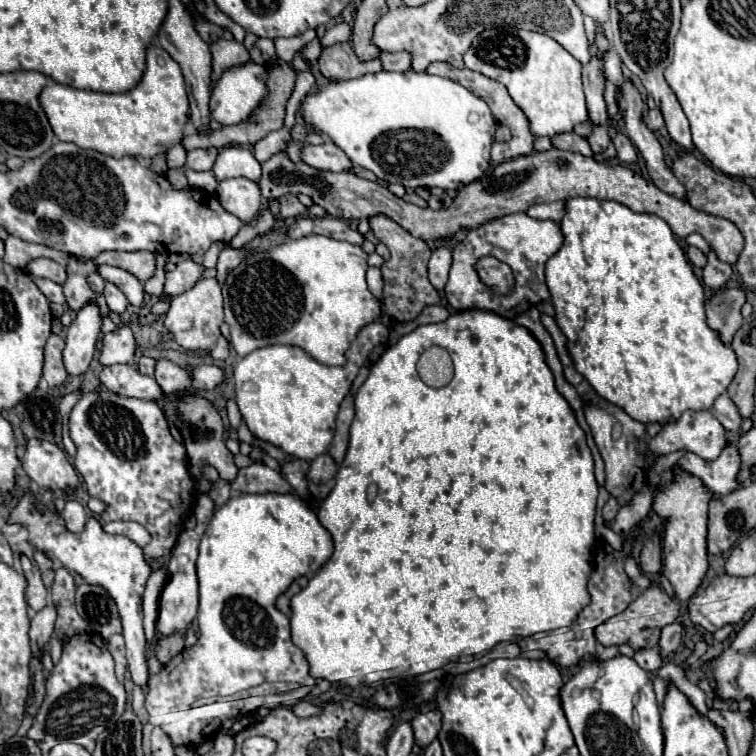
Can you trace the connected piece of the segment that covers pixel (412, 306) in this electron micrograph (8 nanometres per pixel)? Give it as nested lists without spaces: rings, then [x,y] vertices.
[[[373,216],[371,228],[373,228],[373,234],[379,238],[379,242],[383,242],[391,252],[391,258],[381,266],[381,272],[385,278],[385,288],[383,288],[385,314],[397,322],[415,320],[425,306],[441,302],[439,292],[431,286],[427,278],[427,262],[431,258],[431,250],[427,242],[423,242],[421,238],[413,238],[399,224],[395,224],[385,216]]]

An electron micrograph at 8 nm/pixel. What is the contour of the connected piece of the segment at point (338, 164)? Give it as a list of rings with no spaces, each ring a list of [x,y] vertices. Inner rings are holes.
[[[327,140],[321,146],[305,146],[303,162],[307,162],[309,166],[313,166],[317,170],[355,174],[353,172],[353,162],[333,140]]]

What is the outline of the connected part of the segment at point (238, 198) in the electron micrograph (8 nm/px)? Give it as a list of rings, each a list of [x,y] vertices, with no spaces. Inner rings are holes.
[[[227,178],[217,184],[215,192],[221,206],[245,224],[249,224],[261,210],[259,186],[251,180]]]

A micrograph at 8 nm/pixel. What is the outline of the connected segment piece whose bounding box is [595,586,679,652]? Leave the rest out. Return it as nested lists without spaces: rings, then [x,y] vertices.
[[[651,586],[647,588],[637,600],[633,600],[633,604],[629,604],[629,608],[613,618],[609,618],[605,624],[595,628],[595,638],[603,644],[603,646],[619,646],[619,644],[629,644],[635,652],[643,650],[643,648],[653,648],[657,646],[661,628],[667,624],[673,624],[677,620],[679,614],[679,604],[673,602],[665,592],[661,592],[661,588]]]

